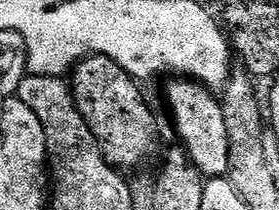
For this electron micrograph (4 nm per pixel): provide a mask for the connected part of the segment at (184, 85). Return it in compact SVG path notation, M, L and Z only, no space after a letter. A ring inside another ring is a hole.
M177 78L169 88L169 108L173 111L173 124L181 135L180 143L183 145L198 172L209 178L221 178L229 170L229 147L227 146L227 126L223 122L223 110L218 97L210 89L188 78Z

